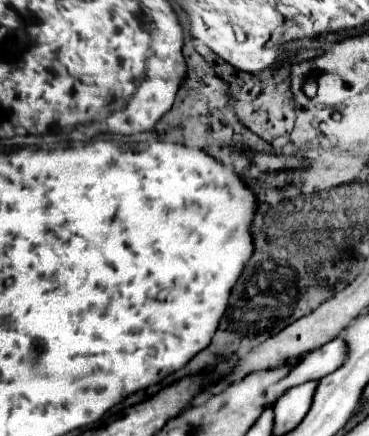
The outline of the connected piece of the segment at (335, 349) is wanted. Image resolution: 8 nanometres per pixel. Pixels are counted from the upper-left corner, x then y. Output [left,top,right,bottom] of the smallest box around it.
[264,337,346,407]

